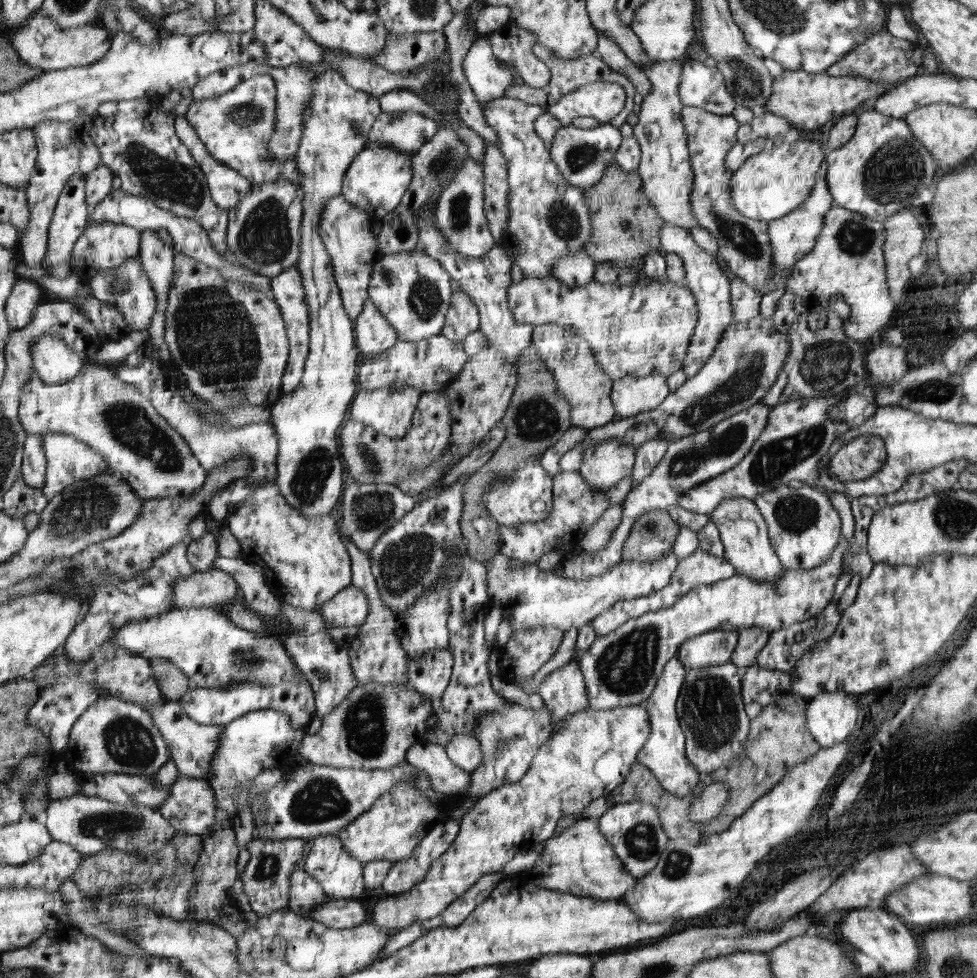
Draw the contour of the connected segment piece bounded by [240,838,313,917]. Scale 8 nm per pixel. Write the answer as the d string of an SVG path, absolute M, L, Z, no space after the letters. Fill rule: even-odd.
M284 838L278 842L278 865L274 858L267 855L267 842L253 839L248 844L248 851L251 853L251 859L240 877L243 883L243 892L248 899L251 910L259 916L267 916L272 912L285 909L289 905L290 878L297 863L304 858L303 850L307 842L312 843L312 838Z

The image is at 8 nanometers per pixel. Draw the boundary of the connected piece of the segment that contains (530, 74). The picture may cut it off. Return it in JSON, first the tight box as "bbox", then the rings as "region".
{"bbox":[488,24,550,88],"region":[[[506,24],[489,34],[488,38],[494,54],[505,64],[514,64],[522,82],[536,88],[548,85],[550,69],[532,50],[538,42],[535,35]]]}

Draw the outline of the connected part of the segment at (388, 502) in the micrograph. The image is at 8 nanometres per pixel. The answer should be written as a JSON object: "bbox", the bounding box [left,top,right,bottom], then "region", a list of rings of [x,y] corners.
{"bbox":[339,482,416,556],"region":[[[348,482],[344,490],[343,500],[340,504],[339,534],[348,535],[356,547],[360,547],[362,552],[370,556],[370,551],[374,550],[375,543],[380,535],[390,527],[395,526],[415,508],[416,497],[408,495],[402,489],[391,484],[362,484],[362,482]]]}

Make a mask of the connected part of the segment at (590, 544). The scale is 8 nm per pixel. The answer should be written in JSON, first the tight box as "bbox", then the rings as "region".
{"bbox":[579,504,622,552],"region":[[[621,504],[611,507],[604,516],[596,520],[594,526],[579,540],[581,550],[588,552],[604,550],[604,545],[612,537],[612,532],[620,525],[620,519],[622,519]]]}

